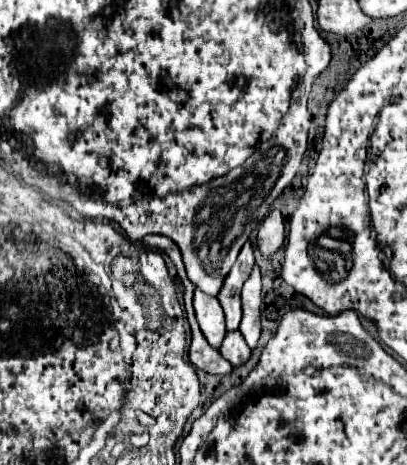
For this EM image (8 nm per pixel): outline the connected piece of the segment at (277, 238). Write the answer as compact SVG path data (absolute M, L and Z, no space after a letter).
M272 209L258 231L258 249L264 257L272 257L284 243L284 219L278 209Z

